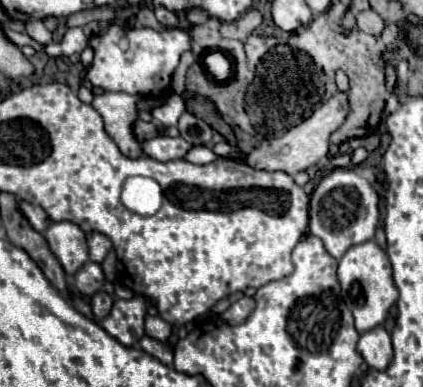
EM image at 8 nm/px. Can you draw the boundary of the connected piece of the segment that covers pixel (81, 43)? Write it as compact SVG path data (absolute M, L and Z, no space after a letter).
M69 28L59 44L51 42L45 46L45 52L49 56L71 56L71 54L81 54L89 44L89 38L83 34L81 28Z

